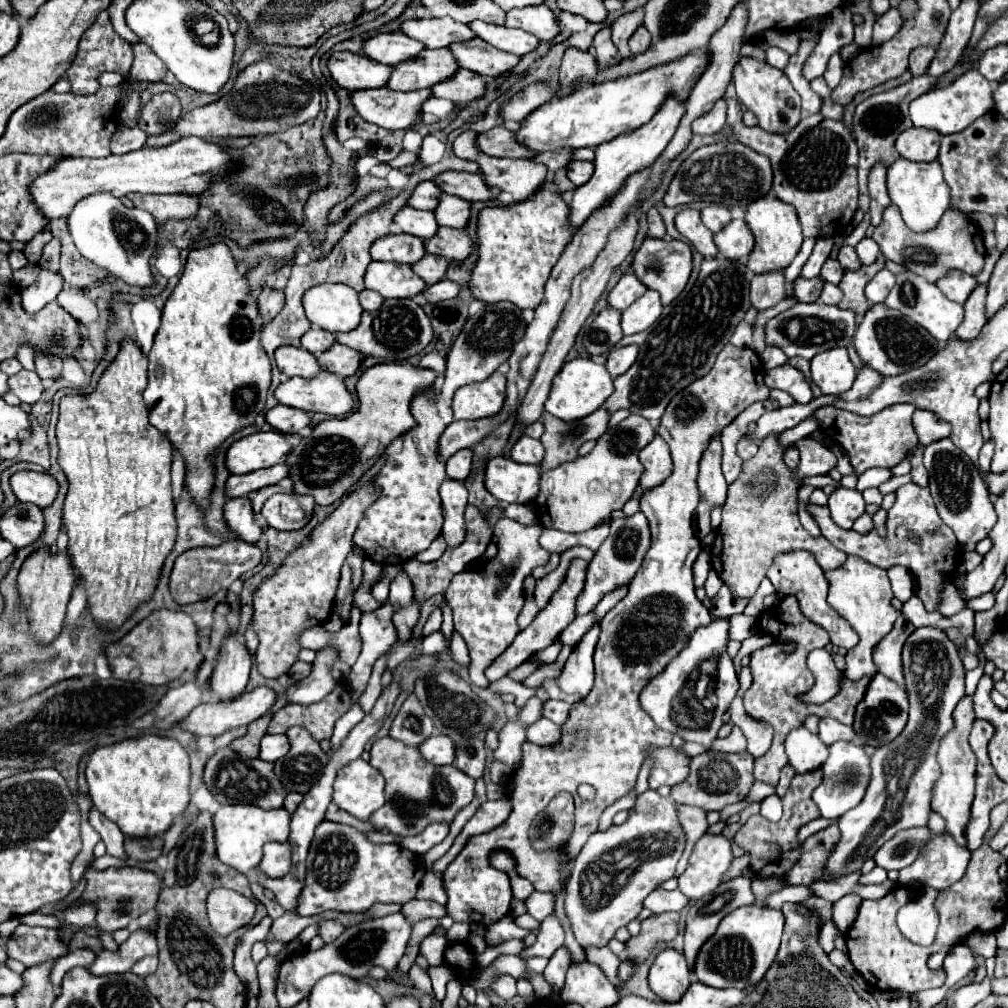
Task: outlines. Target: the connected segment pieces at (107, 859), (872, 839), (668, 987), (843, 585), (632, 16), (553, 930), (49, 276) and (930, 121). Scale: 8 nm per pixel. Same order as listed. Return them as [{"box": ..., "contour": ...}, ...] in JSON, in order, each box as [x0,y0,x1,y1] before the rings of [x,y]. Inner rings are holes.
[{"box":[90,854,127,870],"contour":[[[105,854],[104,856],[100,858],[96,858],[92,864],[90,864],[90,868],[96,869],[96,870],[104,870],[109,867],[115,867],[115,868],[122,868],[126,867],[127,861],[125,860],[120,860],[115,857],[112,857],[108,854]]]},{"box":[823,626,965,882],"contour":[[[933,626],[915,628],[903,648],[903,668],[909,694],[909,722],[903,732],[885,748],[877,748],[871,756],[871,782],[865,798],[857,808],[845,812],[837,822],[841,840],[827,856],[823,876],[835,882],[841,876],[857,872],[865,860],[873,858],[877,848],[891,840],[897,832],[913,826],[925,826],[931,804],[933,780],[937,780],[937,744],[949,728],[953,728],[953,710],[965,696],[965,668],[957,646],[947,634]]]},{"box":[649,950,691,1002],"contour":[[[663,950],[651,970],[649,970],[649,988],[665,1002],[681,1000],[685,990],[691,984],[691,970],[685,962],[685,956],[677,950]]]},{"box":[825,556,901,680],"contour":[[[847,556],[847,560],[843,562],[843,566],[835,568],[835,570],[827,570],[825,578],[829,582],[829,598],[827,598],[829,606],[841,618],[845,618],[851,624],[851,628],[859,634],[859,644],[855,648],[851,648],[847,652],[847,656],[845,656],[845,660],[847,660],[845,676],[849,680],[859,680],[863,676],[873,676],[877,672],[877,668],[875,668],[875,664],[871,660],[873,646],[885,634],[889,634],[889,630],[893,628],[895,620],[901,614],[891,604],[893,590],[891,590],[891,582],[887,578],[887,570],[881,570],[881,568],[869,564],[863,558]]]},{"box":[611,8,643,56],"contour":[[[635,8],[633,12],[627,12],[627,14],[621,14],[611,30],[613,30],[613,44],[617,44],[617,50],[621,52],[621,56],[631,56],[629,52],[629,46],[627,46],[627,40],[629,36],[637,30],[637,26],[643,24],[643,8]]]},{"box":[521,916,565,958],"contour":[[[547,916],[539,928],[537,942],[521,952],[521,956],[545,956],[549,958],[559,946],[563,946],[565,928],[557,916]]]},{"box":[21,268,63,314],"contour":[[[41,268],[37,282],[31,284],[29,288],[21,290],[23,310],[29,312],[29,314],[39,312],[45,304],[49,304],[57,298],[57,294],[61,292],[61,286],[63,286],[63,280],[61,280],[59,274]]]},{"box":[909,68,993,134],"contour":[[[975,68],[943,88],[935,88],[927,94],[921,94],[909,104],[909,116],[913,120],[913,126],[925,126],[937,130],[939,134],[961,132],[989,110],[993,110],[993,86]]]}]

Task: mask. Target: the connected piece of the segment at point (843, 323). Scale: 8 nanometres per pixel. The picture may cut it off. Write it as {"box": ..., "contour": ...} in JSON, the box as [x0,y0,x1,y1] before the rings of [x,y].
{"box":[765,302,855,360],"contour":[[[799,302],[793,308],[767,320],[765,324],[765,342],[769,346],[781,348],[789,358],[801,356],[805,360],[811,360],[815,354],[823,350],[851,344],[853,336],[855,336],[855,314],[821,302],[815,302],[815,304]]]}

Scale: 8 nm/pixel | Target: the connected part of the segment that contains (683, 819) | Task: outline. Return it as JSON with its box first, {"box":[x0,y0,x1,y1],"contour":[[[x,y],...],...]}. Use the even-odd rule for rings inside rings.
{"box":[675,804,707,878],"contour":[[[677,804],[677,816],[679,816],[679,822],[681,822],[681,828],[685,832],[685,838],[687,838],[687,844],[685,844],[685,852],[681,856],[676,868],[675,877],[678,878],[681,872],[685,870],[687,866],[687,860],[691,856],[691,850],[695,846],[695,842],[705,834],[707,830],[707,820],[705,820],[705,812],[701,808],[693,808],[693,806],[685,806],[685,804]]]}

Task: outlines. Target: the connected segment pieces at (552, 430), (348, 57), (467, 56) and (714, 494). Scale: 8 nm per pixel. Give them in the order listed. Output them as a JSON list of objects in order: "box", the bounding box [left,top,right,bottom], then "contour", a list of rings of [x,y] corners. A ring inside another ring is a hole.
[{"box":[541,408,609,472],"contour":[[[605,408],[595,410],[593,414],[565,422],[549,416],[549,412],[543,412],[543,426],[545,432],[541,436],[541,444],[545,448],[545,456],[541,462],[541,472],[553,470],[563,462],[575,460],[579,454],[579,448],[587,440],[597,440],[605,434],[609,422],[609,414]]]},{"box":[327,52,391,90],"contour":[[[335,52],[327,60],[327,70],[331,78],[345,90],[365,90],[365,88],[381,88],[387,84],[391,66],[377,64],[363,54],[353,52]]]},{"box":[449,38,519,78],"contour":[[[479,38],[451,44],[449,52],[455,56],[461,68],[477,72],[481,78],[493,78],[503,72],[509,72],[519,62],[519,56],[497,50]]]},{"box":[695,434,727,538],"contour":[[[715,434],[701,456],[699,462],[699,506],[695,510],[695,532],[699,538],[705,538],[711,532],[709,512],[713,506],[723,506],[727,498],[727,484],[721,472],[721,458],[723,458],[723,444],[721,434]]]}]

